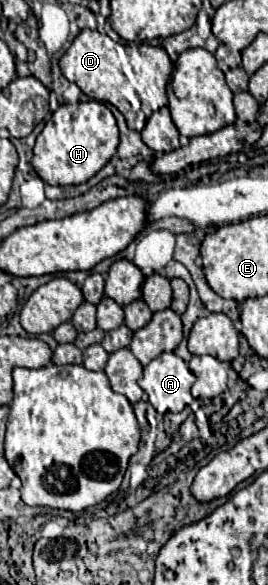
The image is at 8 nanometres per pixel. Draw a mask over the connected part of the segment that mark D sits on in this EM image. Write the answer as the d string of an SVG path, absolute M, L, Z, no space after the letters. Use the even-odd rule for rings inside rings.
M86 28L76 36L76 40L62 54L58 64L60 64L62 74L70 82L78 84L78 88L86 96L100 100L100 102L110 102L112 106L116 106L124 114L128 128L132 128L132 130L140 132L146 125L148 116L168 104L166 84L172 74L172 62L164 48L148 46L148 44L126 44L125 46L108 38L106 34L100 34L98 30ZM128 84L138 94L144 112L140 110L138 98L134 96L134 100L132 100L132 96L128 92L130 90Z

